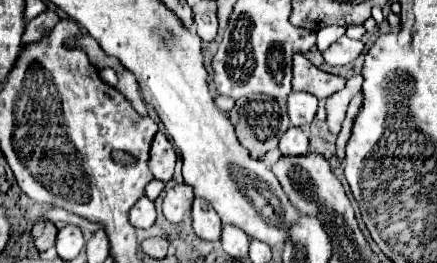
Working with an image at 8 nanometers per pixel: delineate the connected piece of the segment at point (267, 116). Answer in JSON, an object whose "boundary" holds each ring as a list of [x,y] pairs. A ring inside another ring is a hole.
{"boundary":[[[250,95],[250,97],[238,99],[236,105],[230,111],[230,119],[232,119],[232,125],[236,129],[238,141],[256,159],[260,159],[264,153],[276,149],[278,147],[278,139],[290,127],[286,105],[280,105],[274,97],[266,97],[266,95]]]}

